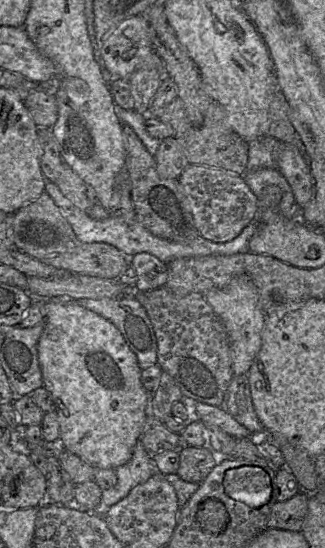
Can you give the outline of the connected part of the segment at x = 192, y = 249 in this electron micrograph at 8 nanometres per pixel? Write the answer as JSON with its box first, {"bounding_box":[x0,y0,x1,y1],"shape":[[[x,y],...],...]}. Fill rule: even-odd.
{"bounding_box":[45,181,257,264],"shape":[[[46,181],[45,192],[49,194],[54,203],[62,211],[63,215],[72,226],[77,238],[81,242],[106,243],[114,246],[128,257],[133,257],[139,253],[148,253],[166,264],[179,258],[249,253],[249,241],[257,230],[257,222],[253,222],[246,226],[236,238],[229,242],[216,243],[208,241],[202,237],[197,237],[189,244],[181,244],[153,235],[138,219],[134,222],[126,222],[123,217],[117,215],[111,215],[110,217],[101,220],[93,219],[66,198],[61,192],[59,186],[51,181]]]}

